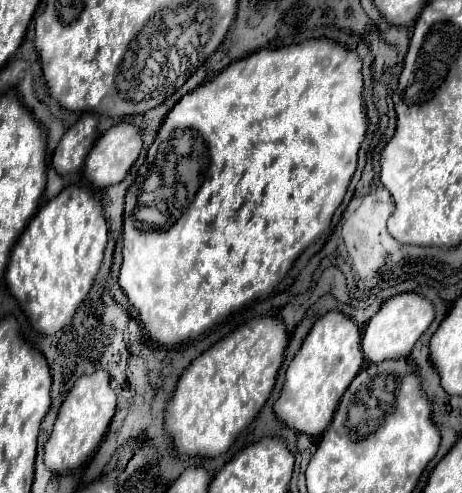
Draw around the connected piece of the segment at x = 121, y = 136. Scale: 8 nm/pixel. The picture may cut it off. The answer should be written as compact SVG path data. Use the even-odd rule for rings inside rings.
M116 124L98 138L84 162L84 174L94 186L112 186L126 178L142 152L142 136L132 124Z

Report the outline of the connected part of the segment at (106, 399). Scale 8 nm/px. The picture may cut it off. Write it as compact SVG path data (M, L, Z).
M96 370L88 376L80 376L74 382L68 396L64 398L54 430L46 442L46 452L44 452L46 468L54 474L64 474L80 468L102 442L108 424L114 416L114 408L116 408L116 394L110 386L110 376L106 370Z

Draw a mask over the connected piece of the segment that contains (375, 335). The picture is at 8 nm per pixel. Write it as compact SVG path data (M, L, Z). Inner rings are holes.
M402 292L398 296L392 296L382 304L382 308L372 316L372 320L366 324L364 336L362 336L362 352L368 362L382 362L390 358L408 358L412 346L418 342L418 338L428 330L428 326L434 320L434 304L420 294L414 292Z

